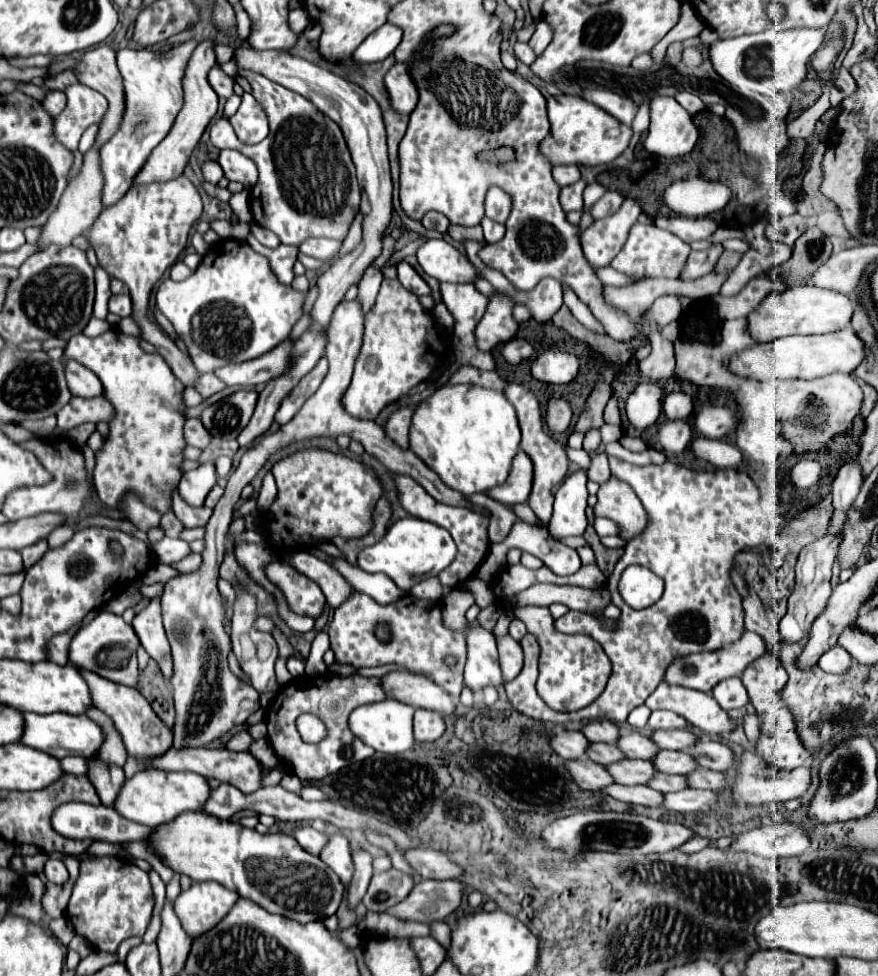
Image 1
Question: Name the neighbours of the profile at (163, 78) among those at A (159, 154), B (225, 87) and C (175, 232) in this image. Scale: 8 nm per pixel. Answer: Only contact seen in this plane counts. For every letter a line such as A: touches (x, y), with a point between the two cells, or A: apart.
A: touches (176, 115)
B: apart
C: touches (121, 198)

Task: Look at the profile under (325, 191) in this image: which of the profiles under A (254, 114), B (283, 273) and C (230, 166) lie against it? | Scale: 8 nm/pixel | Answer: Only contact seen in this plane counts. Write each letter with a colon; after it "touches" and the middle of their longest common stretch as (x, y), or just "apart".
A: touches (268, 123)
B: touches (289, 244)
C: touches (248, 158)

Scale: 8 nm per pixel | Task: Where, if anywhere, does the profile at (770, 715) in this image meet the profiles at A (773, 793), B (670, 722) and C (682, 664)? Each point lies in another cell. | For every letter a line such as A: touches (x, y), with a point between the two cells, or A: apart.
A: touches (775, 765)
B: apart
C: touches (752, 661)

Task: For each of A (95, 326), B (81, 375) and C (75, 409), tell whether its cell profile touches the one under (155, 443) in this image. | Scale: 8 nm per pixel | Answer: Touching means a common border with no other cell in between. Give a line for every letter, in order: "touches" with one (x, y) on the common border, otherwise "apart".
A: touches (97, 334)
B: touches (91, 371)
C: touches (113, 407)

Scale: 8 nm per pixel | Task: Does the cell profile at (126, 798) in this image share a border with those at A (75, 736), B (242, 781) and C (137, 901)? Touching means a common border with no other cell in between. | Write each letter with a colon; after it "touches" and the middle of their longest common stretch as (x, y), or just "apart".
A: apart
B: touches (182, 771)
C: apart

